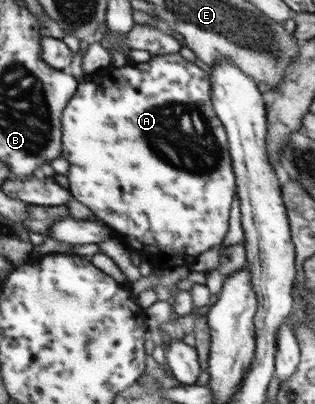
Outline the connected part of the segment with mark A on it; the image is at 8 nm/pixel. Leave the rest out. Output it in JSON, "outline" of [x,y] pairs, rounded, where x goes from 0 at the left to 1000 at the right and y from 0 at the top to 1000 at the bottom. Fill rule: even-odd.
{"outline":[[[565,129],[543,134],[483,136],[473,151],[425,158],[425,210],[406,196],[362,183],[359,191],[289,186],[248,210],[248,235],[235,233],[235,255],[210,267],[210,369],[197,374],[203,389],[222,399],[216,418],[219,473],[254,502],[283,512],[298,532],[324,542],[356,572],[384,577],[400,587],[400,601],[416,621],[432,621],[460,634],[473,651],[502,663],[549,663],[565,656],[610,656],[616,636],[698,606],[724,577],[724,537],[730,507],[743,498],[743,421],[730,389],[721,329],[695,297],[670,248],[670,208],[663,178],[622,158],[594,151]]]}

